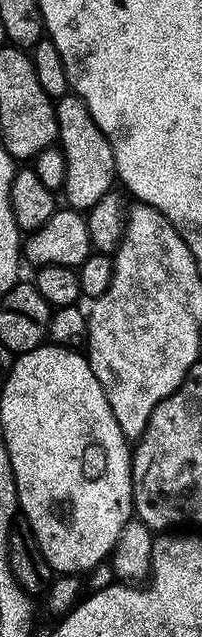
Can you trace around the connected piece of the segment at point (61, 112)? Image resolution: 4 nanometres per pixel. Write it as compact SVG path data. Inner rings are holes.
M69 92L55 102L55 115L59 125L57 142L65 156L65 180L61 194L67 197L66 205L70 209L86 212L97 204L97 200L101 200L101 196L112 193L114 186L111 185L116 185L113 148L101 128L97 128L89 108L85 108L76 94Z

